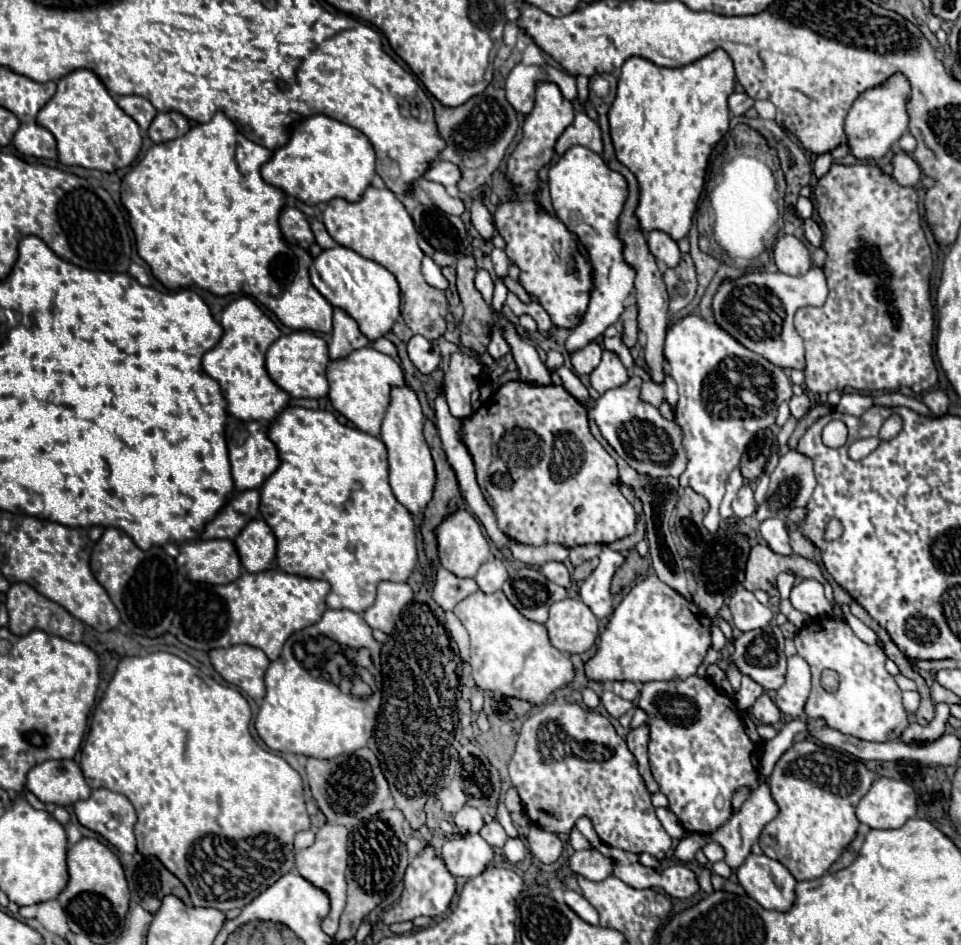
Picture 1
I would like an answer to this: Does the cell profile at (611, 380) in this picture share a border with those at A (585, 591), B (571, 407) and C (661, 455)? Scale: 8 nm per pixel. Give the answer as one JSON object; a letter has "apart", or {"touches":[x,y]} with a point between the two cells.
{"A":"apart","B":"apart","C":{"touches":[616,386]}}

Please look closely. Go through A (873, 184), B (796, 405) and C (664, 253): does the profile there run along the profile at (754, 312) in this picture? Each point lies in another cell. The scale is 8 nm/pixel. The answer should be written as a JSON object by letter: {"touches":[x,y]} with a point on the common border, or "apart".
{"A":{"touches":[807,306]},"B":"apart","C":"apart"}

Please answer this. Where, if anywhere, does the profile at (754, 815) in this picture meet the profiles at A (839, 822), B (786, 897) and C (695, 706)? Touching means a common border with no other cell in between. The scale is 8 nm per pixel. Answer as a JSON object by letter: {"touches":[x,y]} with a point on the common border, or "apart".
{"A":{"touches":[776,806]},"B":{"touches":[742,863]},"C":{"touches":[722,824]}}

